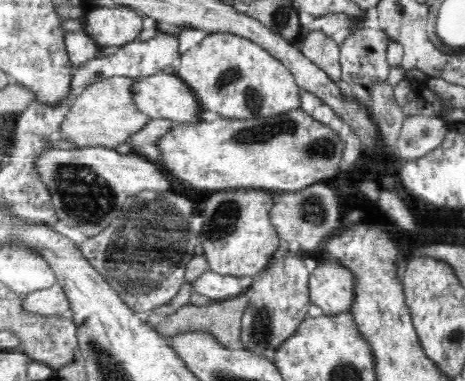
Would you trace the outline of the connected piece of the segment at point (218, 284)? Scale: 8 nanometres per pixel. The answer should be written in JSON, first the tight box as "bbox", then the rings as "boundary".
{"bbox":[190,269,242,301],"boundary":[[[208,269],[190,284],[192,293],[205,295],[212,301],[220,301],[242,293],[239,281],[241,278],[237,276],[223,275]]]}

